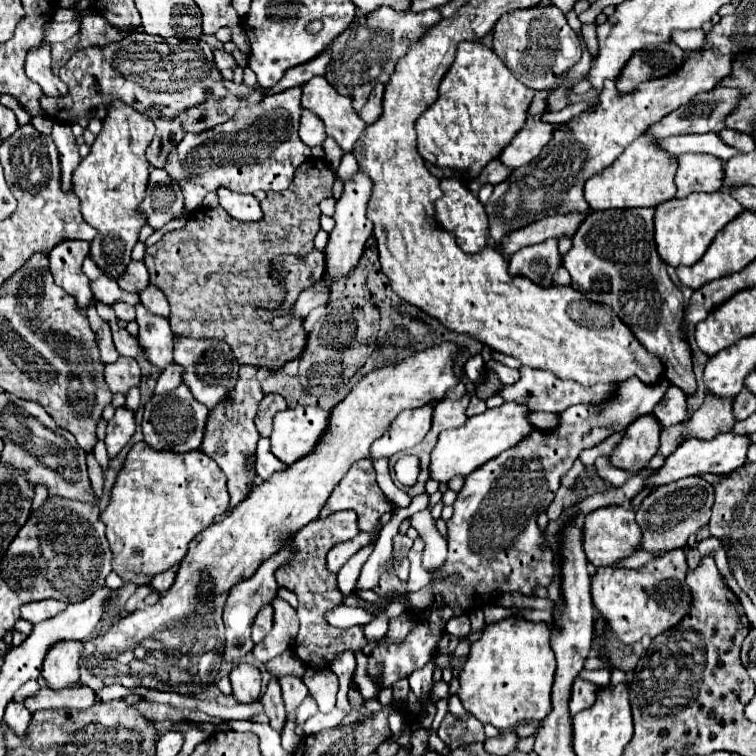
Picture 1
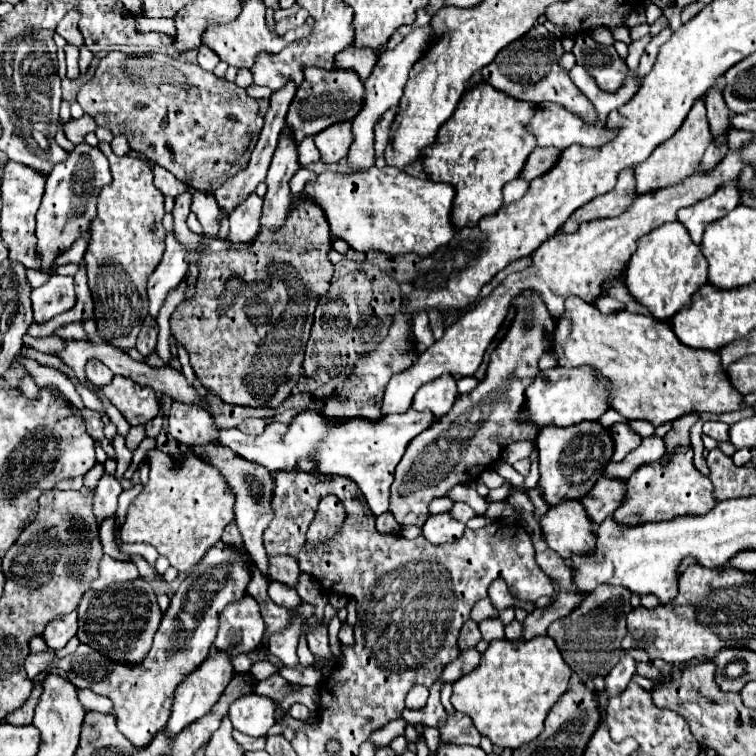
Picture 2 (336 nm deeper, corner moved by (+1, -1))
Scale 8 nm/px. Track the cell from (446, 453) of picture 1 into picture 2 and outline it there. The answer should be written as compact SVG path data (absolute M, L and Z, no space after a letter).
M549 368L541 370L525 390L525 404L521 414L527 420L527 424L535 428L573 426L583 420L599 418L609 408L607 394L607 382L603 382L599 374L591 374L591 370L587 368Z

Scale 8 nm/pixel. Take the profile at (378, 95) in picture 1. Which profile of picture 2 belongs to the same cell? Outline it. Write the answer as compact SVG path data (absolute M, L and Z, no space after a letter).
M387 110L375 124L375 154L377 154L377 158L381 158L385 152L385 146L389 142L389 126L391 126L393 118L395 118L395 110Z

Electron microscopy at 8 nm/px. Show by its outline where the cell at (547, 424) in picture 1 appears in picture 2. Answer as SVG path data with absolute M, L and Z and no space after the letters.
M625 422L623 424L613 424L609 428L609 432L613 434L613 458L611 462L621 462L631 450L635 450L641 444L641 436L635 434Z

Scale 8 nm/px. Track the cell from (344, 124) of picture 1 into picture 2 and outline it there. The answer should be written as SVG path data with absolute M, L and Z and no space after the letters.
M345 120L331 124L327 130L315 134L313 140L321 152L323 162L339 162L347 156L347 150L351 146L351 122Z

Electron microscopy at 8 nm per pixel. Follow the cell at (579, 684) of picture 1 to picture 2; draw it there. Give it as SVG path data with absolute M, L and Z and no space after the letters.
M623 656L617 666L611 670L611 674L605 676L605 692L607 696L621 694L625 686L629 684L631 676L635 674L635 660L631 656Z

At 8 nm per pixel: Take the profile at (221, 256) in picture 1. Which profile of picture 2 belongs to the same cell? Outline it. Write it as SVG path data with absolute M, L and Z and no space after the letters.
M309 198L291 200L287 218L279 230L261 230L257 248L247 252L213 252L199 260L199 276L191 300L181 302L171 314L171 334L191 356L195 376L205 388L229 404L277 408L297 384L313 312L321 296L329 292L333 264L329 262L331 232L325 212Z

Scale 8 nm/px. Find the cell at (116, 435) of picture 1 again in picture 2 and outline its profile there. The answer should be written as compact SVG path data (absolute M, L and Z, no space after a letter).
M111 474L101 476L97 488L95 488L95 516L99 518L99 524L107 516L115 516L117 510L117 496L123 492L119 480Z

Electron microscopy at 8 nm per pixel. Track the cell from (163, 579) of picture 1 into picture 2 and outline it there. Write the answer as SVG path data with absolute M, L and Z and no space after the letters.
M141 578L111 584L105 590L89 590L83 596L83 602L79 602L77 614L79 614L77 638L83 644L89 644L91 648L99 650L107 658L119 662L143 660L143 654L147 654L147 650L151 648L153 634L157 632L163 616L153 588Z

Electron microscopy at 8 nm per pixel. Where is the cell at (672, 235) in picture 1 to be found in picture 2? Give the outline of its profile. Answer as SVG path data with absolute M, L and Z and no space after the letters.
M667 222L639 240L635 254L629 260L625 282L631 294L635 294L643 306L655 318L663 320L687 306L691 294L707 282L707 272L709 264L701 252L701 244L695 244L689 236L689 230L679 226L679 222Z

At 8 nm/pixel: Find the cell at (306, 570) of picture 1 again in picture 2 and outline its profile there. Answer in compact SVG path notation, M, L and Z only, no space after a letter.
M325 496L319 502L317 516L307 530L305 550L313 550L315 546L327 542L331 536L335 536L343 528L345 520L347 520L347 512L343 508L343 502L337 496Z

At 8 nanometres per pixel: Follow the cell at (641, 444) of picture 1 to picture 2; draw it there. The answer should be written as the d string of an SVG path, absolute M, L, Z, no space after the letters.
M603 476L595 482L593 490L589 492L591 496L587 494L587 498L583 498L581 502L587 514L591 514L591 520L595 524L601 524L607 516L611 516L623 504L625 492L627 492L625 480Z

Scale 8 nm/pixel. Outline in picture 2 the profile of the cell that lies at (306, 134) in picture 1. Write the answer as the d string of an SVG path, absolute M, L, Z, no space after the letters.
M307 136L301 144L299 144L299 164L301 166L309 166L311 162L317 162L321 158L315 142L313 142L313 136Z

